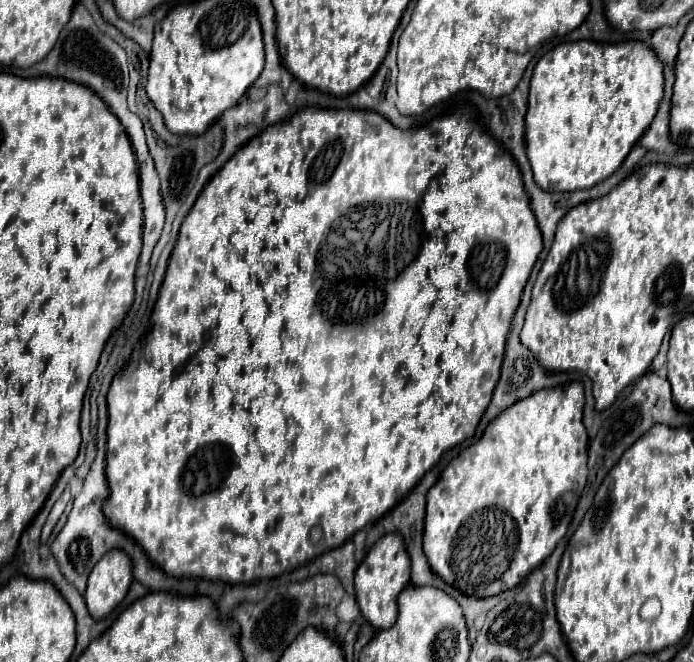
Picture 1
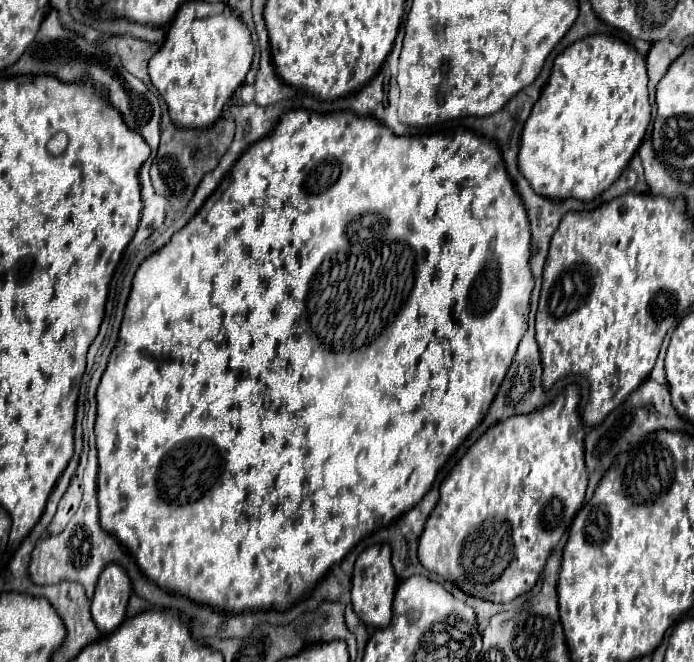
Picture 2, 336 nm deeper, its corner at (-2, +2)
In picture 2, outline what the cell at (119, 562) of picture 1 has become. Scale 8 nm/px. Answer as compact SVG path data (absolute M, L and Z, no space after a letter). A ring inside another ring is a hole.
M118 563L106 565L100 573L92 599L92 619L102 635L108 635L120 627L126 615L130 593L132 587L124 567Z

